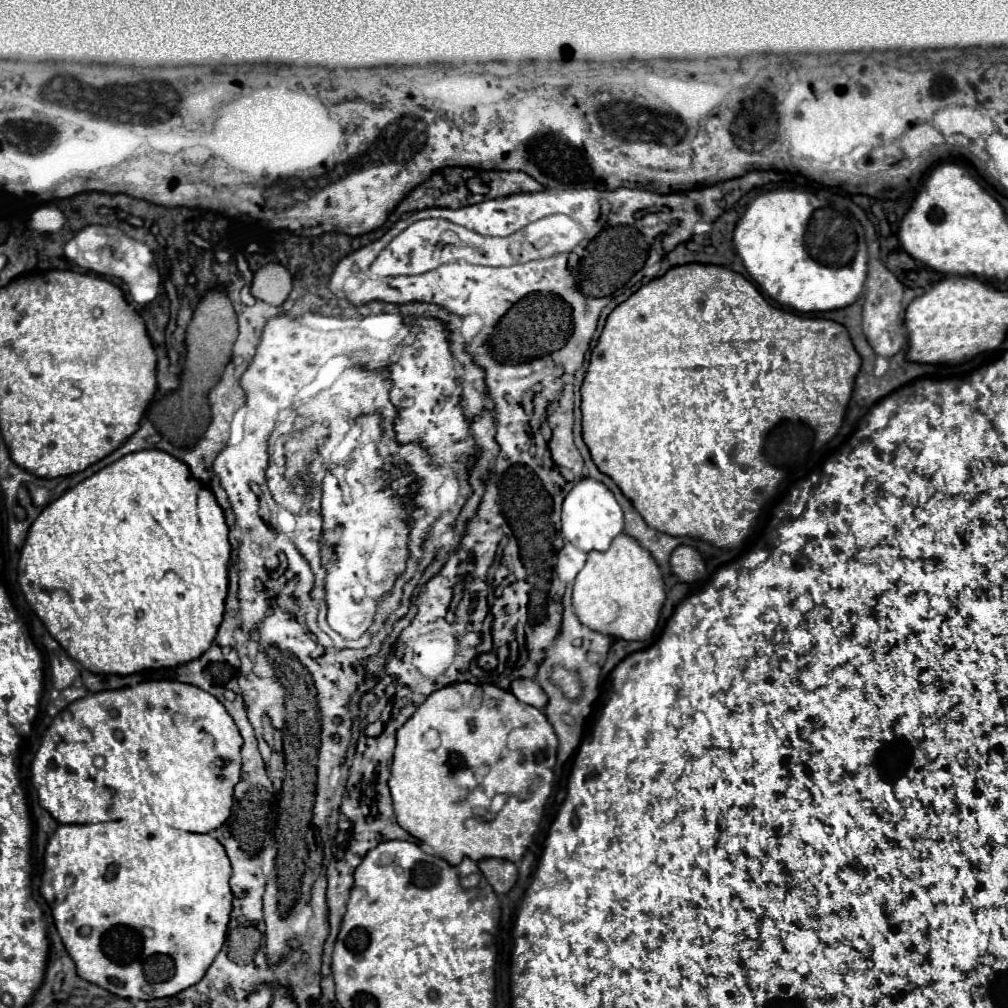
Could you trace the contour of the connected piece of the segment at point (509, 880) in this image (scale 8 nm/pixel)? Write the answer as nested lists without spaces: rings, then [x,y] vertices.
[[[481,859],[477,865],[479,865],[481,873],[485,875],[485,879],[491,883],[491,887],[495,889],[495,893],[499,893],[499,895],[509,893],[509,889],[517,881],[517,867],[511,861]]]

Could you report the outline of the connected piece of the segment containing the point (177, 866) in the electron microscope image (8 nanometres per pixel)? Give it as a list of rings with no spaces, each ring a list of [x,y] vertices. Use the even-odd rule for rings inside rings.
[[[109,821],[109,823],[95,823],[95,825],[59,825],[53,837],[47,843],[45,849],[45,871],[42,874],[40,892],[45,901],[51,905],[55,927],[63,939],[63,945],[67,953],[71,955],[73,963],[77,965],[77,973],[81,979],[87,979],[89,983],[95,983],[107,991],[111,991],[117,997],[125,999],[159,999],[159,997],[171,997],[179,991],[195,985],[203,979],[207,967],[213,963],[217,953],[221,951],[225,939],[227,939],[227,925],[229,925],[232,911],[233,892],[229,889],[229,877],[231,877],[231,865],[229,857],[223,849],[223,845],[211,837],[211,835],[199,835],[199,833],[187,833],[173,827],[157,827],[149,829],[145,825],[127,825],[125,821]],[[151,955],[169,955],[175,961],[175,975],[165,983],[149,983],[145,979],[145,971],[141,969],[125,969],[127,965],[141,961],[145,963]]]

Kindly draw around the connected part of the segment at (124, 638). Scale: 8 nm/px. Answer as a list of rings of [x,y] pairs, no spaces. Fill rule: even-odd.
[[[159,449],[129,453],[117,459],[115,463],[103,467],[89,479],[81,481],[73,489],[65,491],[59,499],[55,499],[55,503],[49,503],[35,519],[20,553],[17,581],[21,585],[21,591],[27,603],[39,615],[39,619],[53,635],[53,639],[69,653],[69,657],[81,663],[91,673],[131,675],[147,669],[171,669],[171,667],[183,665],[191,659],[197,659],[209,649],[217,633],[217,627],[223,619],[223,607],[225,607],[225,595],[227,595],[227,565],[229,565],[229,553],[231,553],[223,509],[219,507],[211,489],[199,483],[199,479],[191,475],[189,467],[183,461]],[[167,571],[173,571],[177,577],[167,581],[165,579]]]

